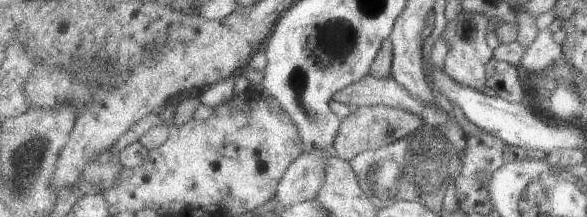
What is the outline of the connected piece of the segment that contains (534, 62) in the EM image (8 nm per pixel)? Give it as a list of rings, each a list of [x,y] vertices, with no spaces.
[[[547,27],[538,33],[535,42],[524,55],[522,67],[530,74],[541,73],[565,58],[565,48],[554,39],[554,31]]]

